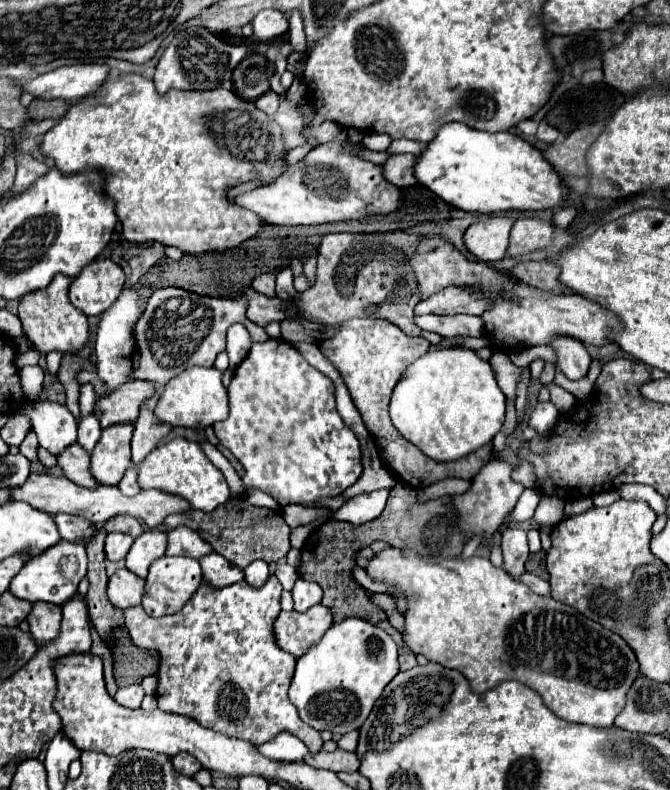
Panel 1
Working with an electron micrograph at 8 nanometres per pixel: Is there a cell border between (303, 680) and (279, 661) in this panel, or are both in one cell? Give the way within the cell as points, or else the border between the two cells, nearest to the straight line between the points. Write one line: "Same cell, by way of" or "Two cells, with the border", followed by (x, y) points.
Two cells, with the border (297, 658), (288, 697), (290, 703), (298, 710), (300, 719), (320, 732)

